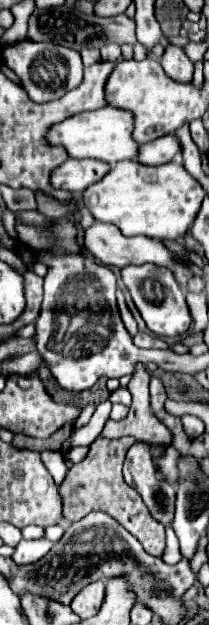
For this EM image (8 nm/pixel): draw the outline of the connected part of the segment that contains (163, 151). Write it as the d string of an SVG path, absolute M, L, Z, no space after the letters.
M164 135L160 139L154 139L152 143L140 145L138 161L146 165L164 165L164 163L170 163L174 157L178 157L180 151L182 147L176 135Z

